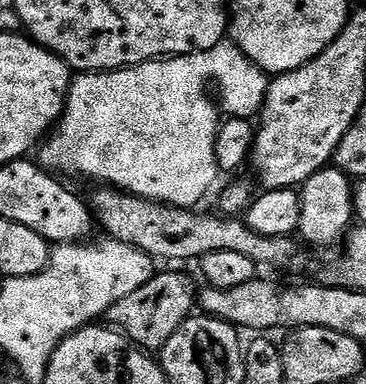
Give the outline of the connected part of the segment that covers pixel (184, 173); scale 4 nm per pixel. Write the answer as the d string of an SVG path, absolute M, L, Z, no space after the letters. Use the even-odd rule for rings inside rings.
M222 42L216 44L211 50L202 52L192 52L186 56L174 56L172 58L162 58L160 60L148 60L145 64L135 64L132 68L118 68L112 72L86 72L78 75L70 83L69 97L65 103L65 115L59 121L61 133L50 135L48 139L40 145L39 163L42 168L57 174L65 171L78 172L81 176L90 176L105 186L120 188L124 191L142 196L148 200L158 200L160 204L174 204L180 208L193 208L209 191L213 188L213 183L219 177L219 169L215 162L215 142L217 132L220 130L226 118L234 116L244 116L253 118L261 111L262 104L265 103L265 91L269 89L269 80L266 73L261 71L259 66L255 66L232 42Z

